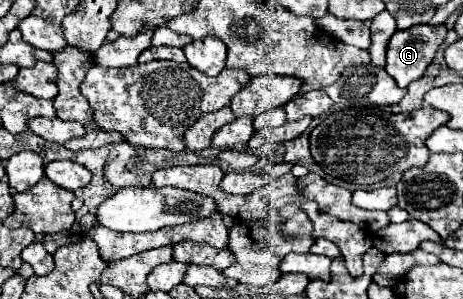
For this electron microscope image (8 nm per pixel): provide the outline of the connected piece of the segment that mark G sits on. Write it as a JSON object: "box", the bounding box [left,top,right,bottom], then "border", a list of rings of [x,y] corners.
{"box":[385,25,445,89],"border":[[[415,25],[407,31],[397,31],[391,37],[385,71],[401,89],[425,73],[435,51],[443,43],[445,33],[445,25]]]}

